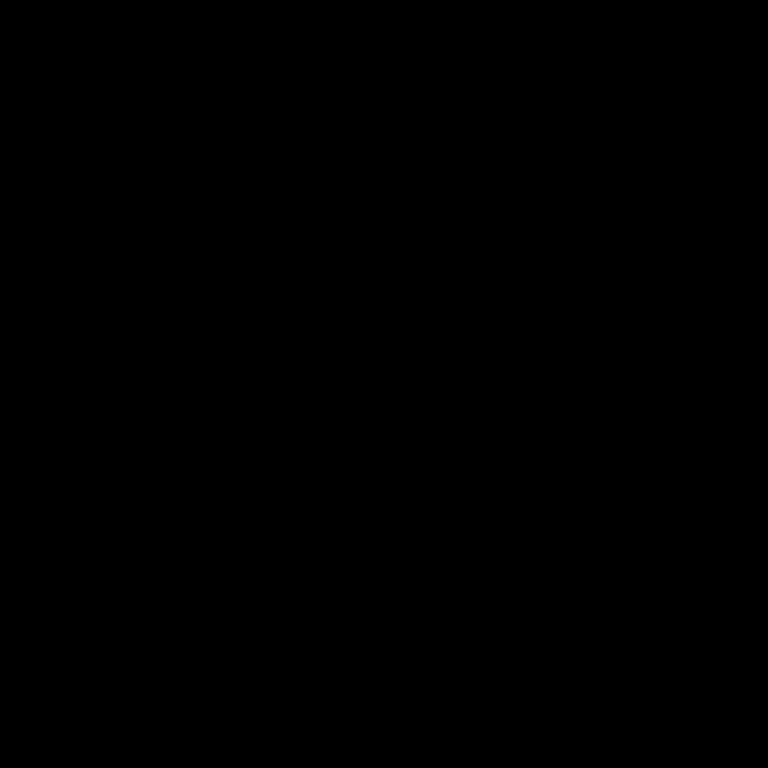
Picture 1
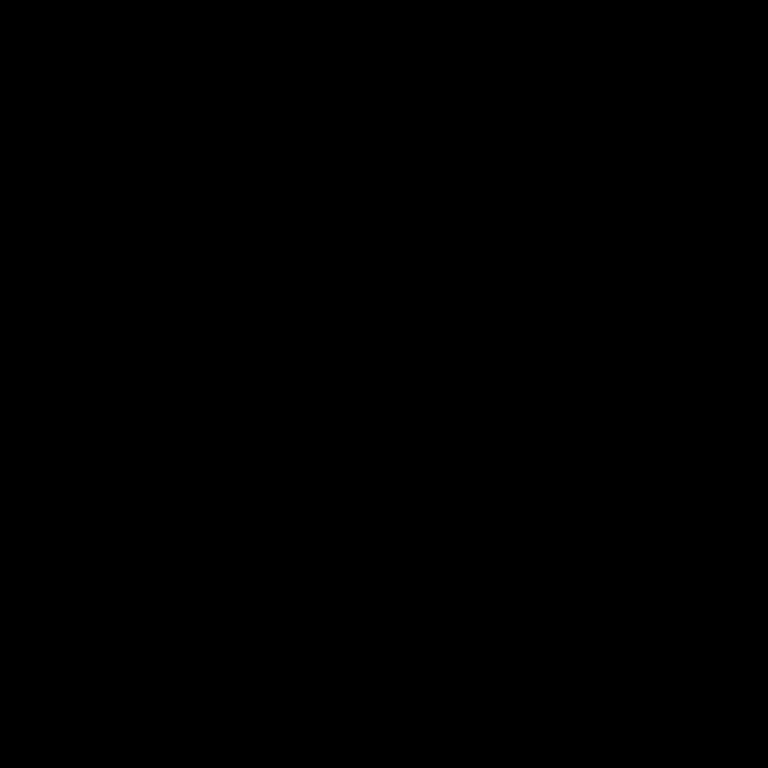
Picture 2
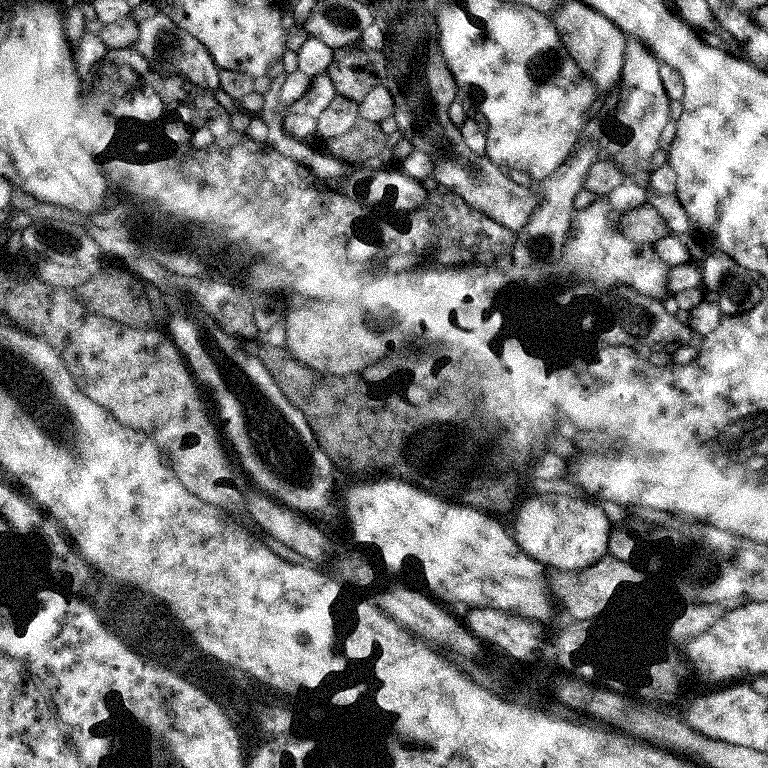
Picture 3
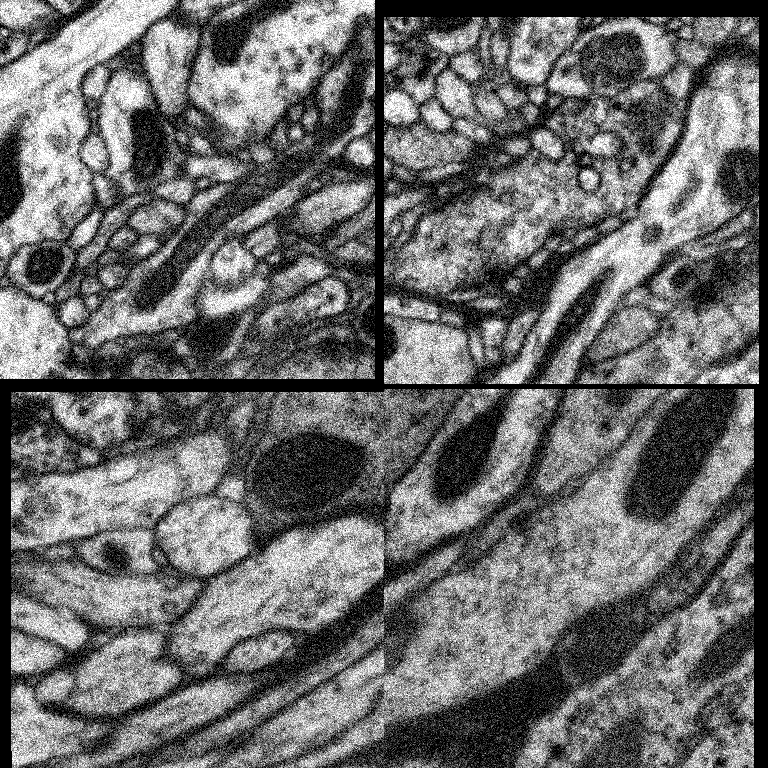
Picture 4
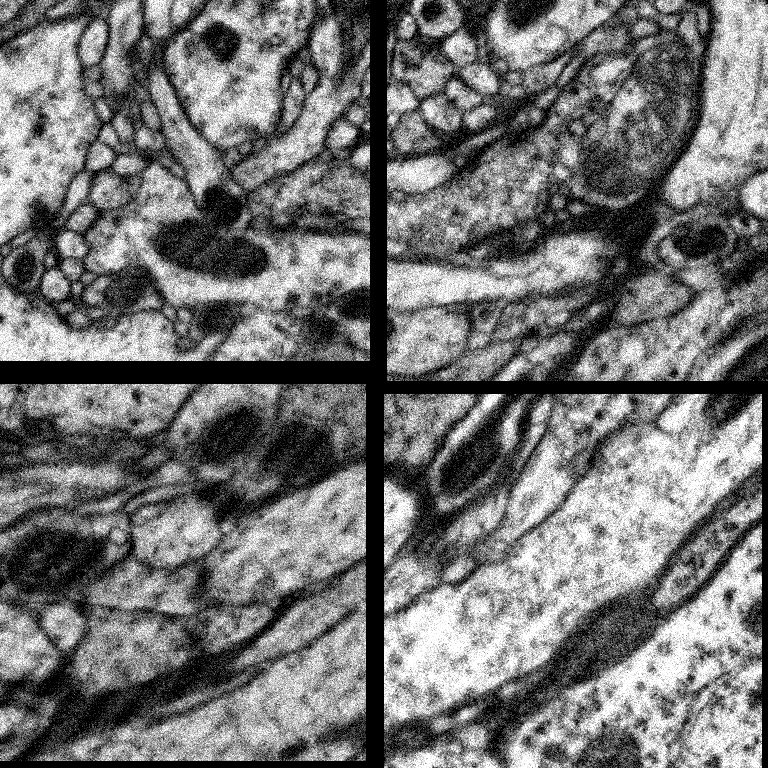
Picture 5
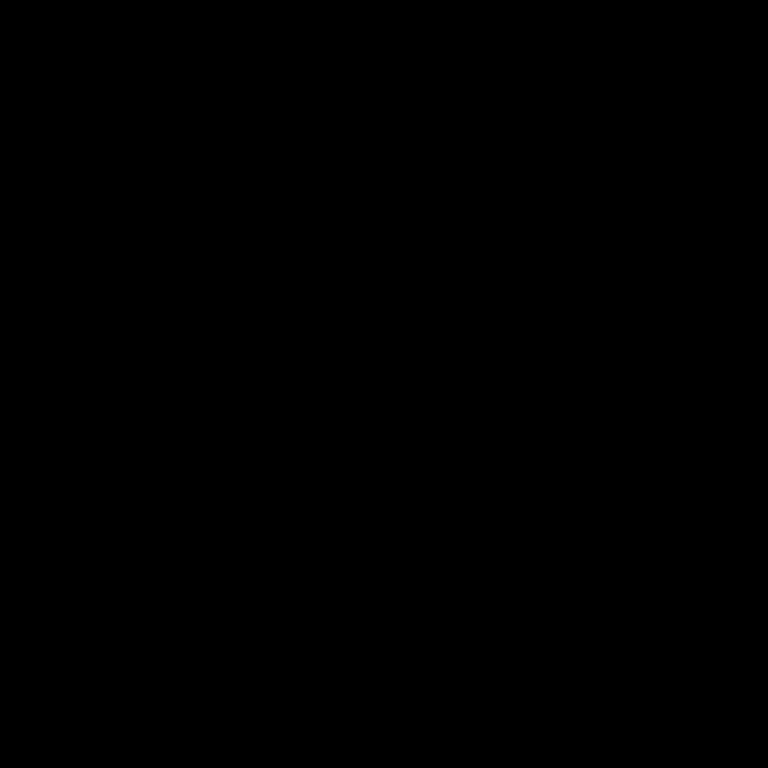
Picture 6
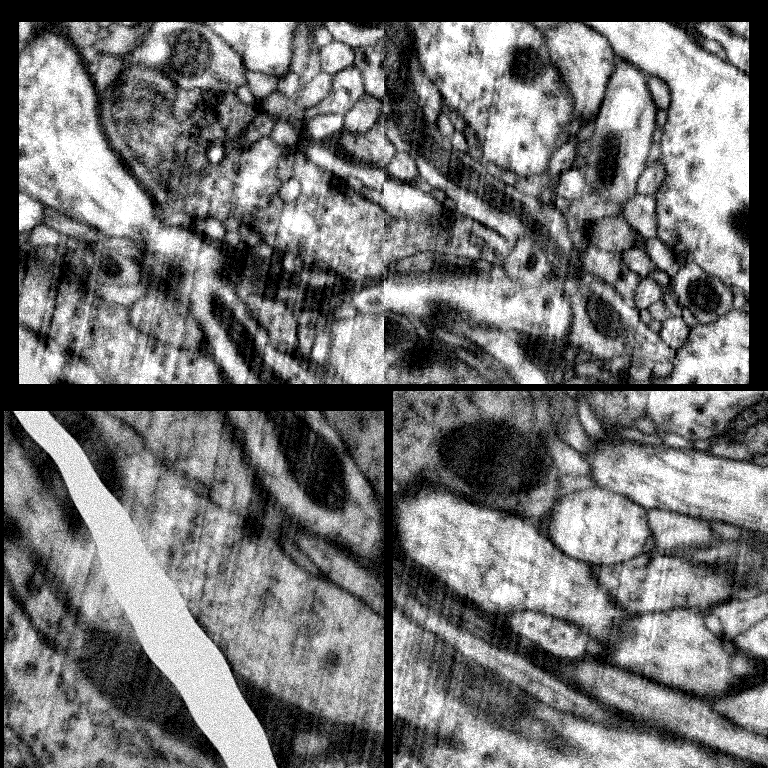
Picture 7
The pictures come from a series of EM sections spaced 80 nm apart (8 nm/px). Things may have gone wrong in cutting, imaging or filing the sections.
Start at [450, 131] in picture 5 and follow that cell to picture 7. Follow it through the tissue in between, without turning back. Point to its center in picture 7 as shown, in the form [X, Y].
[360, 119]

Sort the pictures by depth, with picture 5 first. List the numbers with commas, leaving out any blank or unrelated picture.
5, 3, 7, 4

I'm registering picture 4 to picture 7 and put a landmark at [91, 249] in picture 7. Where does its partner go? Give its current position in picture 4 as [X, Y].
[699, 254]

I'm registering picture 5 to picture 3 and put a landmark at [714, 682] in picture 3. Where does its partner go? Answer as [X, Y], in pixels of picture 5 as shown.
[23, 680]

